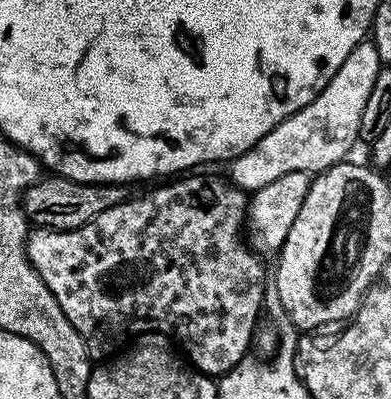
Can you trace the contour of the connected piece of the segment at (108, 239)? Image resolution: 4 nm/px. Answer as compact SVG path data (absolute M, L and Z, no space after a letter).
M182 175L177 179L167 180L159 189L150 189L143 197L127 196L124 203L116 207L108 207L108 211L100 211L96 219L84 223L79 229L44 229L34 227L26 235L26 254L32 267L48 283L48 291L56 295L56 303L60 303L60 311L68 315L68 323L80 331L87 351L91 358L106 359L119 347L125 346L135 335L171 335L173 340L186 348L185 356L189 364L209 377L221 379L232 372L240 362L247 360L249 349L256 337L256 328L259 326L258 312L262 309L262 284L267 284L268 269L262 266L263 258L253 248L246 249L244 242L238 238L238 232L244 229L244 222L248 217L248 197L243 190L229 180L213 181L210 177L194 177L198 175Z

